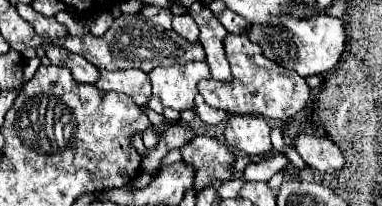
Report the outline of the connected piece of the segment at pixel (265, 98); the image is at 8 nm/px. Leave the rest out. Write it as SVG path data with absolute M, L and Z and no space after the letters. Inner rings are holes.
M231 35L223 39L225 55L231 65L231 85L217 85L215 79L199 81L199 93L215 109L223 109L229 115L257 115L265 119L291 119L297 115L307 99L309 99L309 85L303 77L295 71L281 69L275 61L263 57L263 49L251 43L247 35Z

